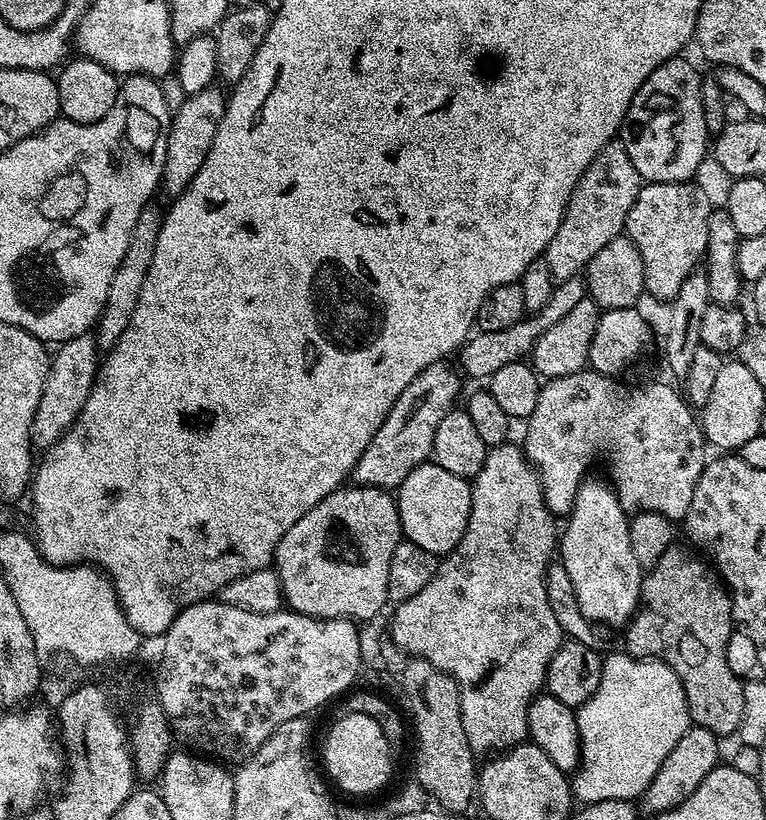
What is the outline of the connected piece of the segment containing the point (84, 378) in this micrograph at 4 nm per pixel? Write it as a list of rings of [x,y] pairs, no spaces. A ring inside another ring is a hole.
[[[92,334],[65,340],[51,353],[46,386],[42,386],[42,398],[38,410],[34,410],[32,423],[32,443],[37,449],[47,450],[64,437],[68,427],[78,418],[82,406],[86,406],[86,398],[90,398],[101,363],[102,352],[96,347],[96,338]]]

